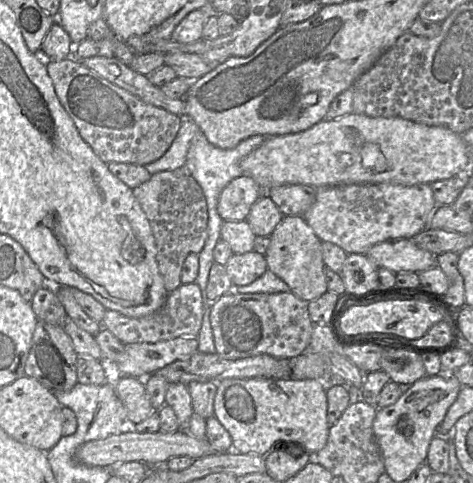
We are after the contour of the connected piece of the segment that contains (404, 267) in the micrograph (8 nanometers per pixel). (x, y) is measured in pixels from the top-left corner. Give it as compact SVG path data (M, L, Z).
M412 239L387 240L372 246L366 255L378 267L394 273L419 273L437 265L437 256L418 247Z

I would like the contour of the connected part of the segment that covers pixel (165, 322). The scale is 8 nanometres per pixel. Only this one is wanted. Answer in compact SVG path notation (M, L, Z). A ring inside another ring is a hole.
M196 282L181 284L166 298L164 304L149 315L132 318L117 311L108 310L101 322L102 328L109 330L123 344L155 343L180 336L197 336L204 316L201 289Z

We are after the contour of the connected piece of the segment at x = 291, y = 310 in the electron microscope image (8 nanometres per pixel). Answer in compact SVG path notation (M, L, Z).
M232 290L211 303L210 322L216 353L228 360L258 355L291 359L308 350L314 323L308 313L308 303L293 292L240 294Z

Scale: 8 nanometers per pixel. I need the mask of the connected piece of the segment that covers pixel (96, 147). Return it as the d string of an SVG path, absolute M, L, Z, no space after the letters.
M75 56L63 60L49 59L46 67L61 105L73 120L80 136L104 163L146 165L161 158L171 146L184 117L144 102L87 68Z

